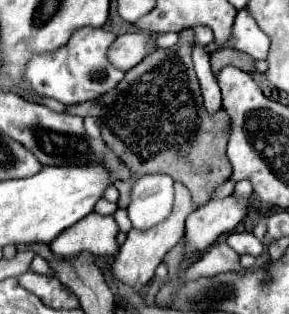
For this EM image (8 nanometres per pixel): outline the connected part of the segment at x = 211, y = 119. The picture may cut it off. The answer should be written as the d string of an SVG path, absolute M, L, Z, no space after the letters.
M183 29L179 33L179 43L169 49L155 49L151 51L139 65L131 67L125 73L123 81L141 81L139 85L133 83L121 83L113 91L105 93L103 97L95 101L83 101L77 105L65 107L65 113L79 115L79 117L97 117L101 127L101 137L107 143L107 147L123 159L127 167L131 167L131 181L115 183L119 189L119 207L127 207L131 201L131 183L135 183L135 177L143 177L143 173L167 173L175 181L183 181L183 185L191 191L191 197L195 201L195 207L201 207L207 203L213 195L213 191L223 185L231 177L231 163L225 155L227 137L229 137L229 117L225 109L219 109L215 115L209 115L203 105L203 95L199 87L199 79L193 69L191 61L191 43L193 43L193 29Z

